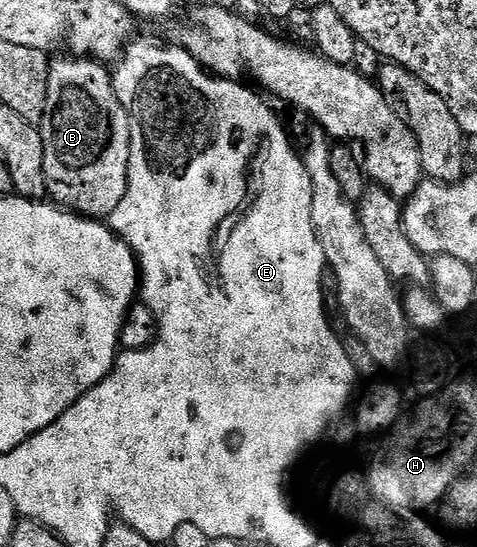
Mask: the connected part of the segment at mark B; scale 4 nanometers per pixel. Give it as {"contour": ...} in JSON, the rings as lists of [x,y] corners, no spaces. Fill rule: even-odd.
{"contour":[[[82,55],[65,56],[59,61],[51,60],[48,99],[40,122],[46,192],[63,209],[84,217],[106,219],[120,203],[128,181],[129,115],[113,93],[112,73],[103,62]]]}

